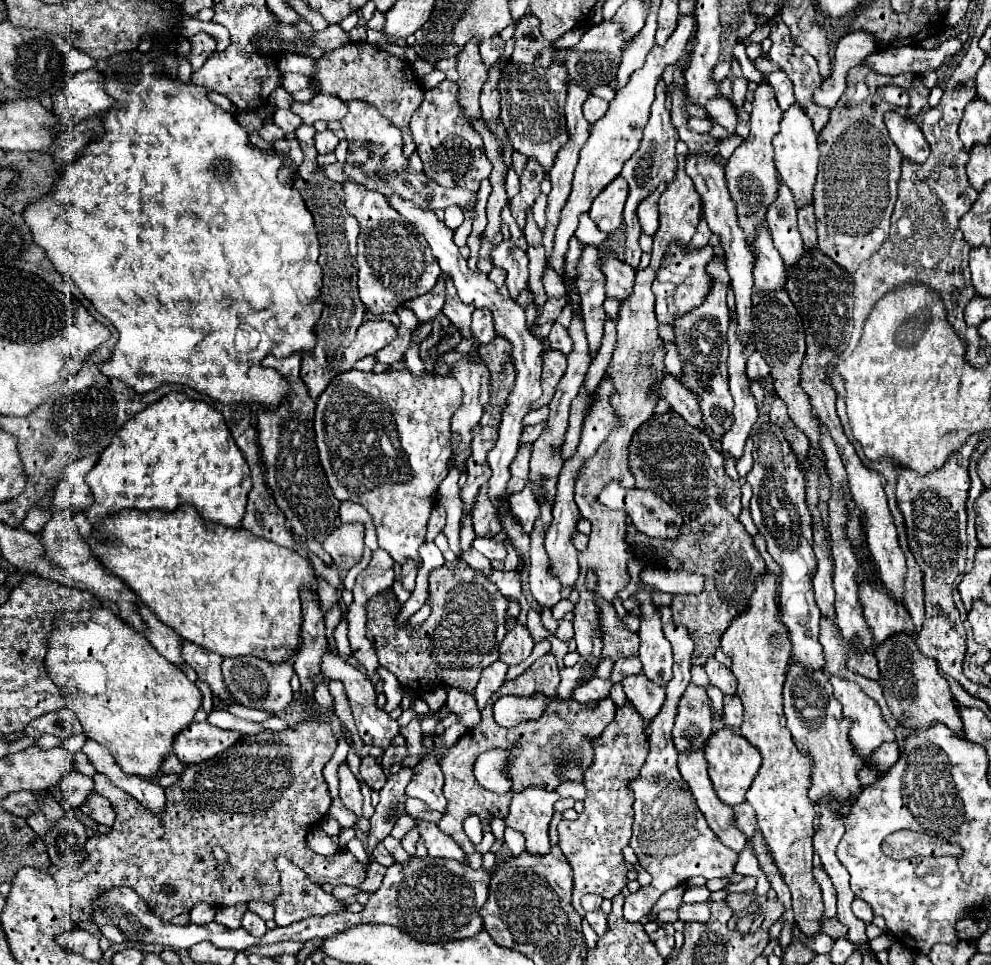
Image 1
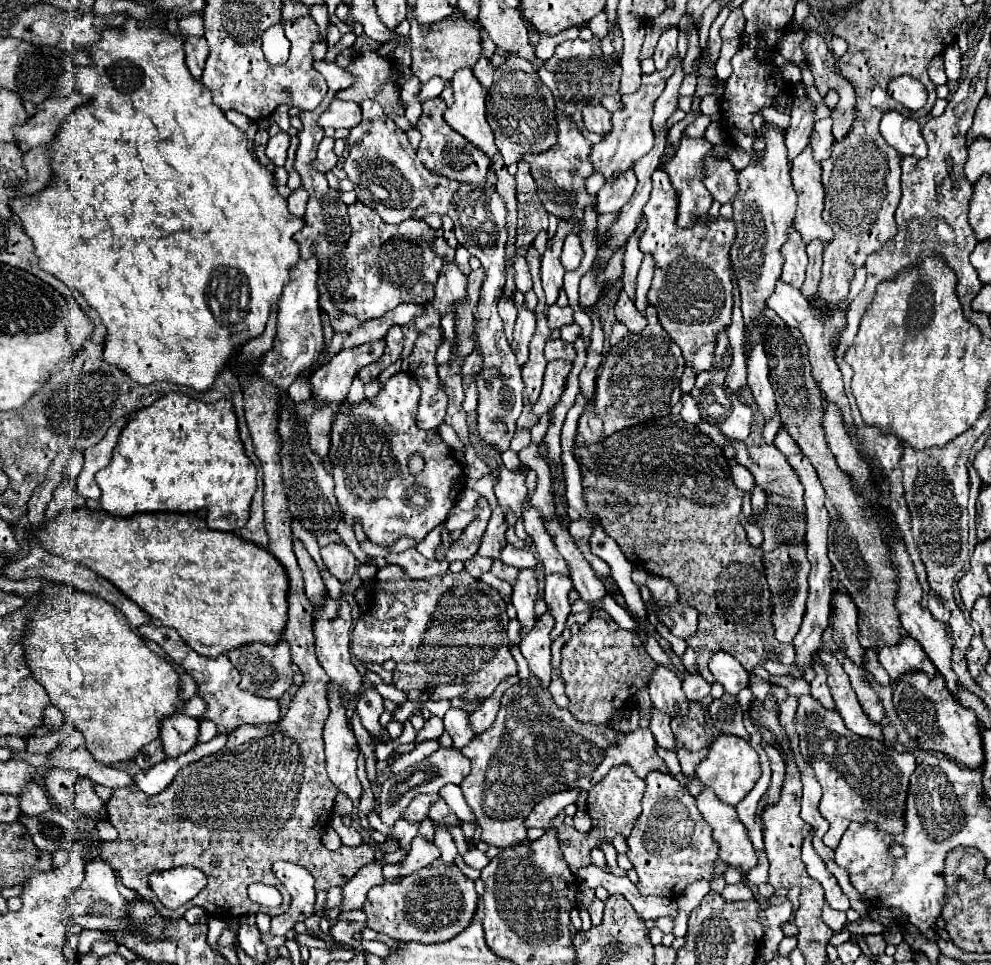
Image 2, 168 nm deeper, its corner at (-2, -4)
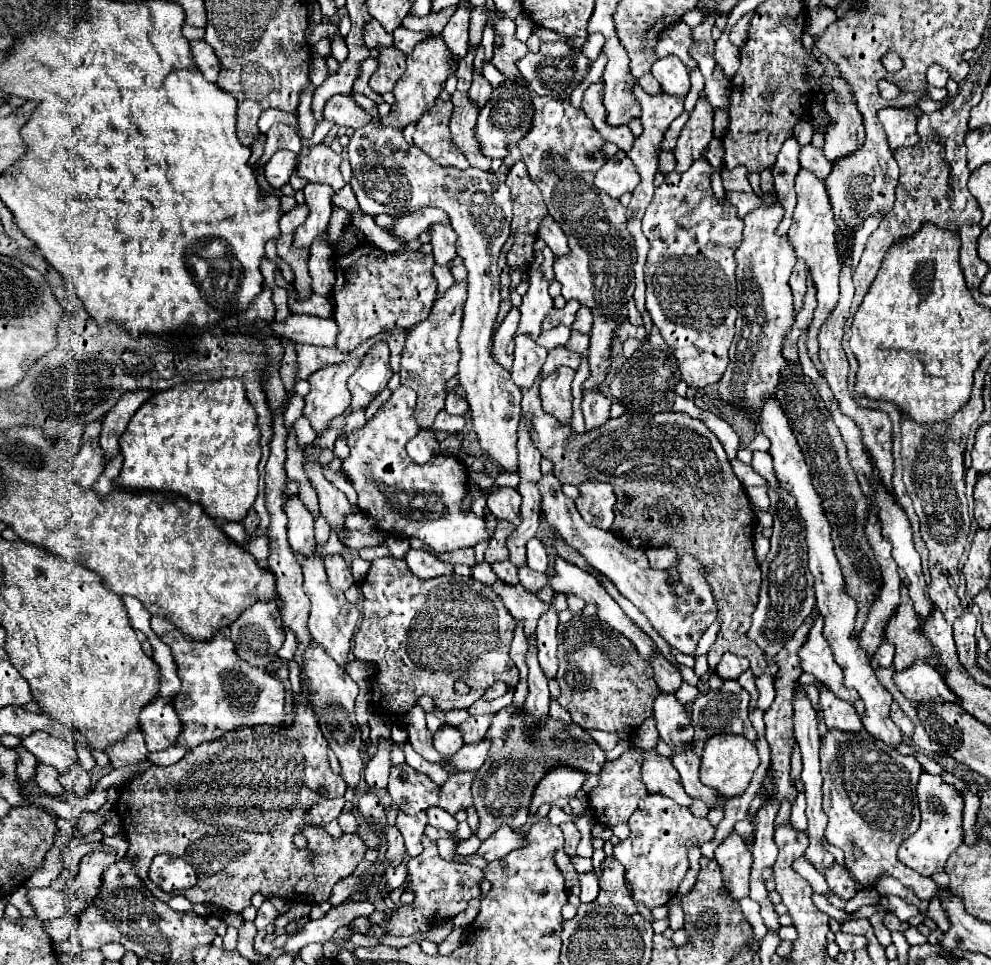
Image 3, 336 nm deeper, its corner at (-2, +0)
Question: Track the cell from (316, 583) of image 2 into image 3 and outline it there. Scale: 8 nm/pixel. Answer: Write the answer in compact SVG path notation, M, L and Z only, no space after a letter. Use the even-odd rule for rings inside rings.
M294 495L286 503L286 513L288 513L288 543L290 543L290 547L300 557L314 555L316 543L314 543L314 521L310 517L310 511Z

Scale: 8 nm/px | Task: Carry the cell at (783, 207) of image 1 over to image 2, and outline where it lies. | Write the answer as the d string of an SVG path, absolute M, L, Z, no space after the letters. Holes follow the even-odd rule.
M792 229L792 235L788 235L788 243L784 245L784 267L782 267L782 281L800 289L804 283L806 273L806 245L800 239L800 233Z

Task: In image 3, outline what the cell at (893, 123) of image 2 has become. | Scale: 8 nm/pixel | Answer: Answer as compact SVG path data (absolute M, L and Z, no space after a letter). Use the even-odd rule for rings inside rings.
M886 107L878 111L878 117L880 123L884 125L888 145L892 151L902 147L914 147L920 143L920 137L916 133L916 115L910 109Z

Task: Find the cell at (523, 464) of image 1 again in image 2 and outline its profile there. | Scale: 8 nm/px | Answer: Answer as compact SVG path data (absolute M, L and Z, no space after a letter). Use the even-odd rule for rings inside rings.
M504 465L498 467L496 471L498 471L498 483L494 485L494 491L498 497L498 505L504 509L508 525L514 527L514 523L522 515L522 505L526 499L526 483L524 483L526 473L518 469L508 471Z

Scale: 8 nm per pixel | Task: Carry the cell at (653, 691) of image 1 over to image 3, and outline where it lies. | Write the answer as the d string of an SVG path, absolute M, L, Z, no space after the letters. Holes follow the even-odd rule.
M684 747L684 751L672 751L670 755L672 765L678 769L682 785L690 797L702 799L708 807L712 807L716 791L712 787L706 787L700 777L698 777L698 765L700 765L700 755L696 753L694 747Z

